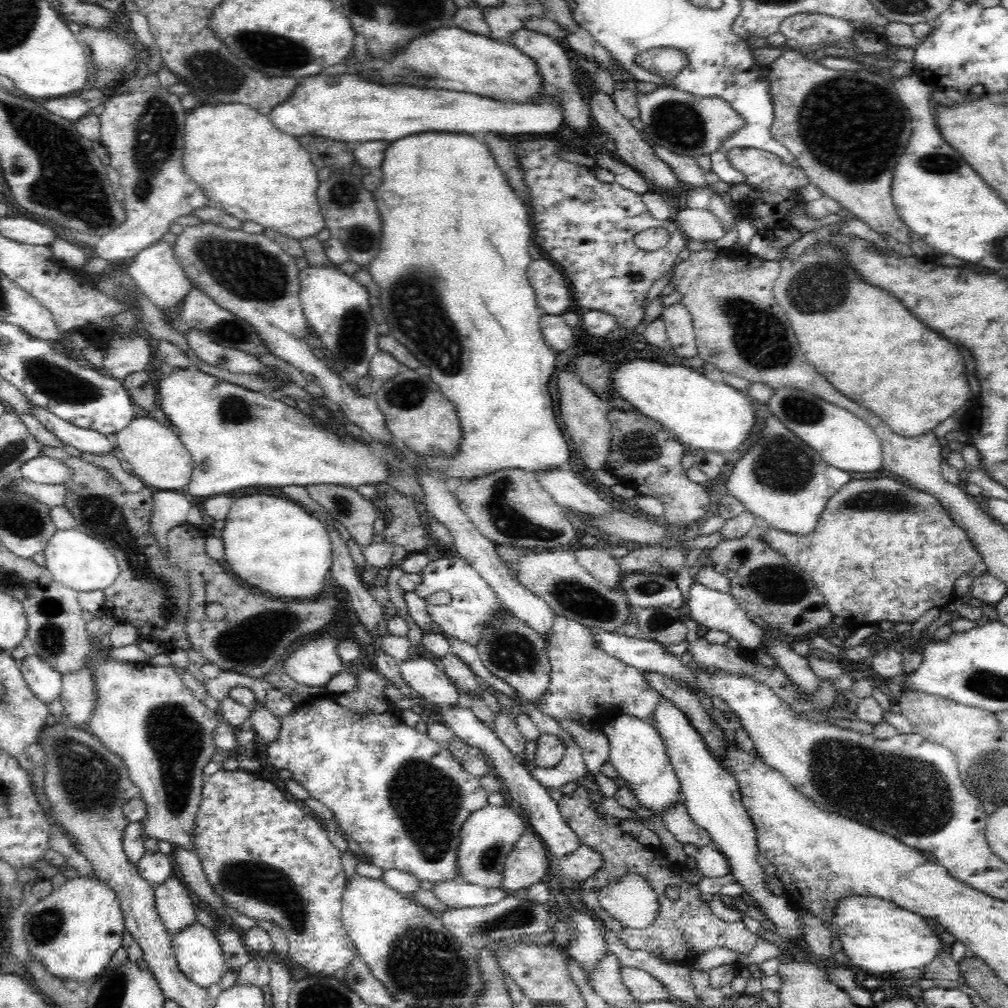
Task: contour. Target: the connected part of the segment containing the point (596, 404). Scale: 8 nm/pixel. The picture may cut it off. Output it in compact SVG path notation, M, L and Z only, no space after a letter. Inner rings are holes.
M571 368L560 371L557 377L561 418L568 428L572 442L576 444L576 450L580 450L580 456L590 470L606 470L606 460L608 460L611 444L611 424L607 415L612 408L626 411L634 408L622 399L602 399L593 389L582 384Z

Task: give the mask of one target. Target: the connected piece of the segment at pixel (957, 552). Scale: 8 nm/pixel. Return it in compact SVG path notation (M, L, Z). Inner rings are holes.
M876 478L876 480L850 480L848 484L834 493L834 496L827 500L825 509L819 514L817 523L812 532L807 535L796 535L796 533L789 533L780 531L780 529L770 528L763 537L763 542L779 554L786 556L786 558L806 572L810 573L814 584L818 587L820 594L825 598L825 603L834 616L841 616L845 620L852 620L858 624L872 624L873 627L882 620L888 622L910 622L915 621L930 608L952 607L957 601L954 591L954 582L959 576L972 575L974 578L985 575L987 573L987 566L983 563L982 557L975 550L975 547L967 538L963 530L954 528L954 523L950 524L950 518L946 516L946 511L942 512L942 505L935 499L935 496L926 494L921 490L916 490L901 480L894 480L892 478Z

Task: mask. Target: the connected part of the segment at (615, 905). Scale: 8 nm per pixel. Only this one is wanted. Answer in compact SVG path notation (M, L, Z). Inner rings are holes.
M638 873L617 877L597 892L598 901L620 925L645 929L659 914L659 901L649 882Z

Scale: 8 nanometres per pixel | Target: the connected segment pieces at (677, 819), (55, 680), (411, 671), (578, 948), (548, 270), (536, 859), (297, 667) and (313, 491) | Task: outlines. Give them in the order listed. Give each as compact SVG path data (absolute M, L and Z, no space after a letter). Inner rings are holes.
M681 795L676 804L670 805L666 812L662 812L658 816L664 821L668 831L672 832L678 842L682 842L684 845L693 844L697 847L708 846L712 843L709 832L693 821L684 802L685 798Z
M36 653L26 655L20 661L20 665L22 677L25 678L27 686L33 690L39 700L42 700L42 703L49 705L55 699L59 699L63 686L63 676L58 669L50 667Z
M428 658L406 659L406 662L399 662L399 667L404 681L415 692L418 692L426 703L436 704L446 708L454 708L458 704L464 703L459 691L454 687L454 684L449 680L449 677L435 660L430 662Z
M586 911L572 912L573 924L578 931L577 937L570 940L566 945L566 950L570 956L574 958L584 970L584 978L590 984L588 974L594 970L599 961L605 956L605 952L609 952L604 943L604 935L600 931L600 923L594 921L594 917L590 917Z
M548 258L532 261L526 275L535 290L541 312L558 316L570 308L572 296L567 279L564 279L562 271Z
M522 834L507 856L501 889L506 893L524 891L542 880L547 866L544 844L535 834Z
M329 635L316 636L298 648L292 656L282 658L282 669L295 682L307 688L327 689L327 682L346 668L337 653L337 641Z
M314 485L305 488L312 500L338 520L350 532L351 538L359 546L368 546L374 542L372 524L381 516L374 509L371 500L358 493L356 488L338 487L337 485Z

